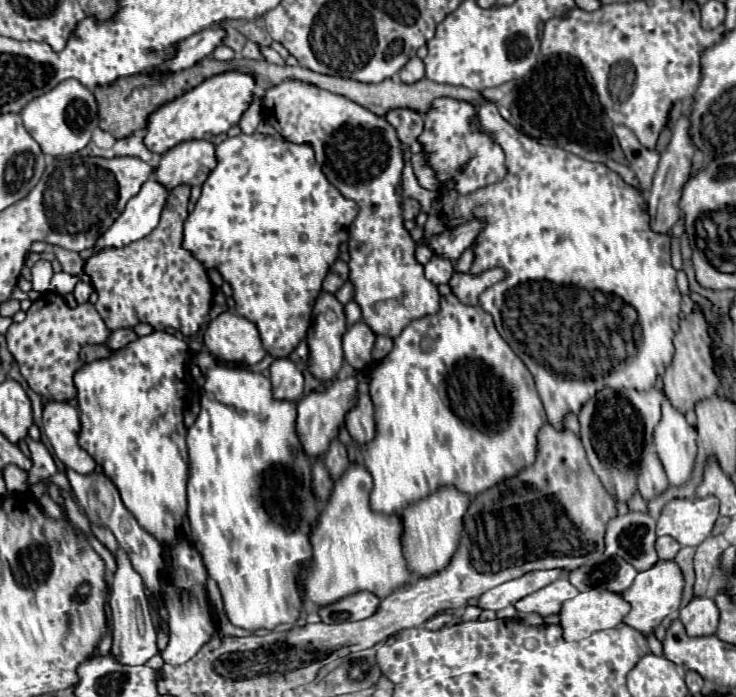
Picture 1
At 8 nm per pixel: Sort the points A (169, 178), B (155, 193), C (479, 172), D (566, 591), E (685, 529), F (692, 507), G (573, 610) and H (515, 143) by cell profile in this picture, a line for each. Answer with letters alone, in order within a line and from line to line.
A
B
C
D
E F
G
H

